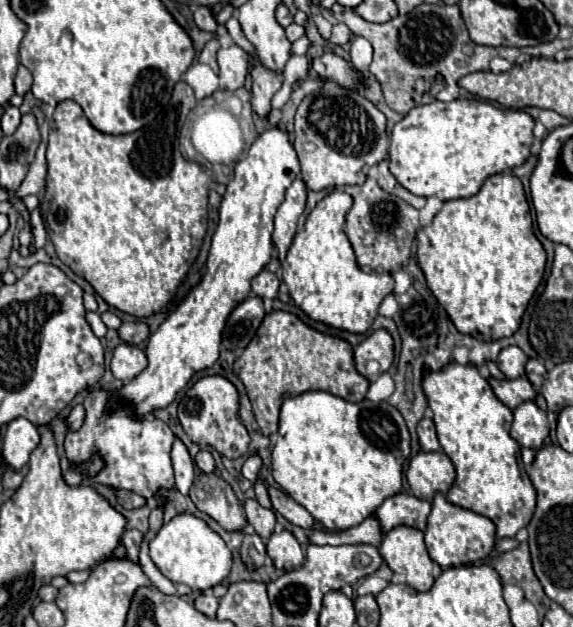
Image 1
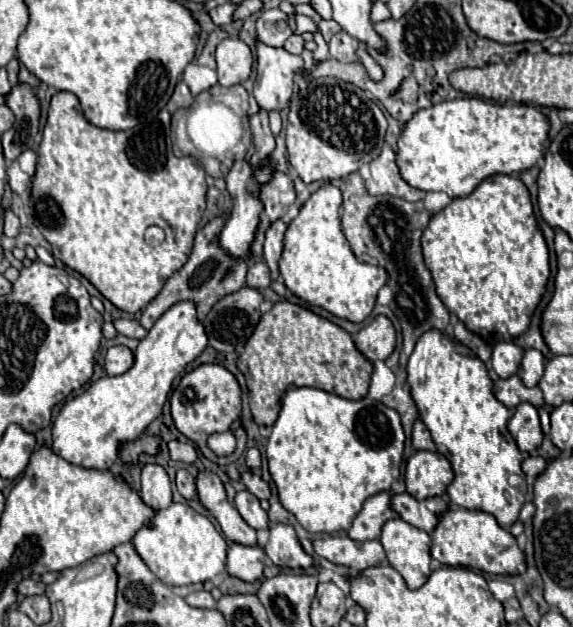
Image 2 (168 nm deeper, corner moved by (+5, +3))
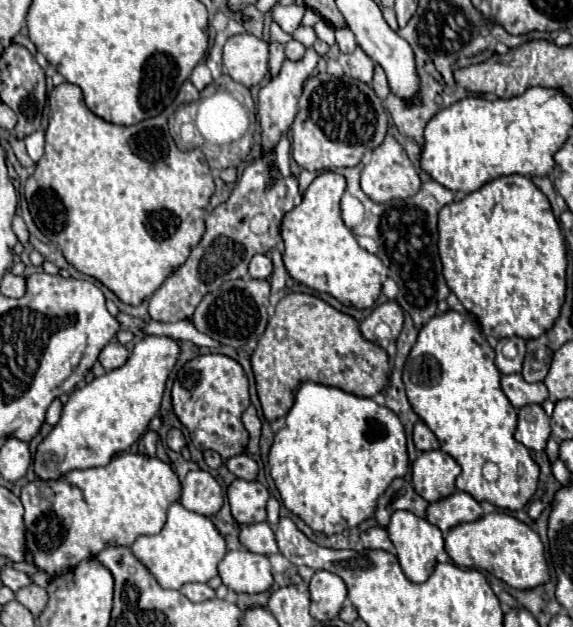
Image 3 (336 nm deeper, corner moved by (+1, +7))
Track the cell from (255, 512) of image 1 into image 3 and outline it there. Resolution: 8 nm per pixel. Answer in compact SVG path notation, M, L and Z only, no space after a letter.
M234 479L228 489L228 503L238 525L254 525L266 521L268 489L260 481Z

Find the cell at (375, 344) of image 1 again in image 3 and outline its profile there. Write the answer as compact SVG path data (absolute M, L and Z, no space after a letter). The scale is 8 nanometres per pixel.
M386 301L378 305L362 323L360 331L368 341L387 347L392 339L398 337L404 321L404 311L396 301Z

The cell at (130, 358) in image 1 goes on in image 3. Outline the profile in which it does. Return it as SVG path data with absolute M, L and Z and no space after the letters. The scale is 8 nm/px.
M112 341L112 343L108 343L108 345L100 351L98 361L100 361L100 365L104 367L104 371L112 371L112 369L122 367L122 365L126 363L128 355L130 355L130 353L126 351L126 347L124 347L122 343Z

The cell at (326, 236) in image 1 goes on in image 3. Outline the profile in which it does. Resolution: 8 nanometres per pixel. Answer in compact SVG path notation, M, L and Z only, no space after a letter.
M324 171L310 183L302 203L286 213L280 223L280 235L286 247L282 259L290 277L302 285L320 293L330 293L344 305L368 309L376 303L388 269L378 255L362 249L352 231L342 223L340 199L344 191L344 177L334 171Z

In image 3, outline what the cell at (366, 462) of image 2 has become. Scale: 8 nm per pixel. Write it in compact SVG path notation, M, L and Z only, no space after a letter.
M308 381L296 393L294 405L286 415L286 427L274 437L268 463L270 475L288 511L298 515L314 531L326 535L342 533L372 517L378 497L384 495L392 479L406 475L406 435L400 419L388 407L380 407L372 399L356 397L338 387Z

